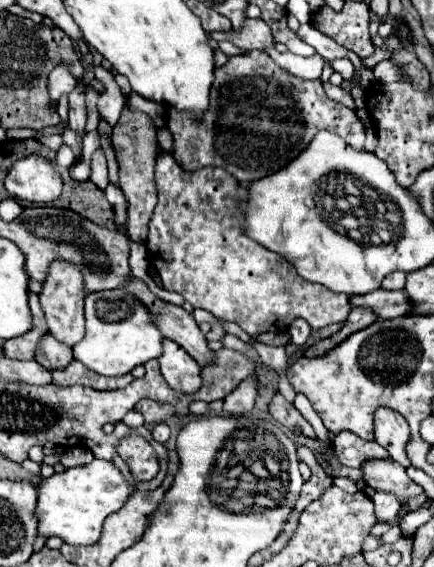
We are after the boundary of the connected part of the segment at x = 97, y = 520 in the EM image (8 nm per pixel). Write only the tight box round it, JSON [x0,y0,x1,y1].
[37,460,133,546]

